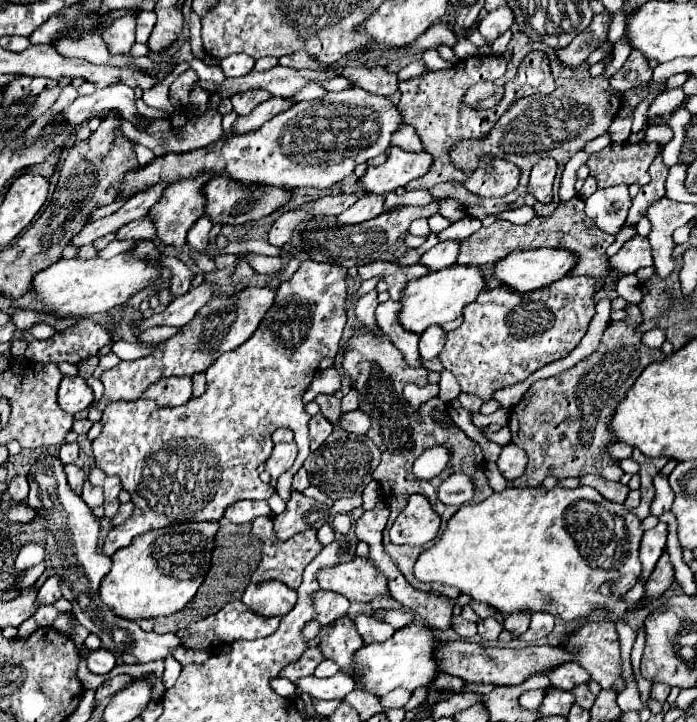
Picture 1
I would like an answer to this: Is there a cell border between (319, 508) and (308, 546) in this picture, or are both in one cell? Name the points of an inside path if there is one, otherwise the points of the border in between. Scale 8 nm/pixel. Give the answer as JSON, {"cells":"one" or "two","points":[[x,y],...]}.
{"cells":"two","points":[[273,516],[275,535],[281,541],[287,541],[287,539],[307,531],[307,529],[317,530]]}

